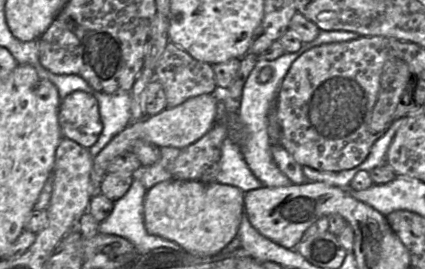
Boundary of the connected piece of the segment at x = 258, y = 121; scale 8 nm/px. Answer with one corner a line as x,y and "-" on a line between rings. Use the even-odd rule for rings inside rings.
321,30
316,39
308,43
303,43
297,52
284,53
282,56
275,60
258,59
256,62
243,87
242,99
238,112
238,118
239,122
241,123
242,130
238,136
240,138
240,147
244,159
254,176
262,182
264,185
263,187
282,187
291,184
290,180
280,171
273,160
271,153
271,142
268,133
269,113
275,107
278,92
282,85
283,79
287,75
291,65
299,58
299,56
313,47
326,43
352,41
358,37
360,37
359,34
350,31
-
264,67
270,67
273,69
273,77
267,83
259,82
258,77
258,74

